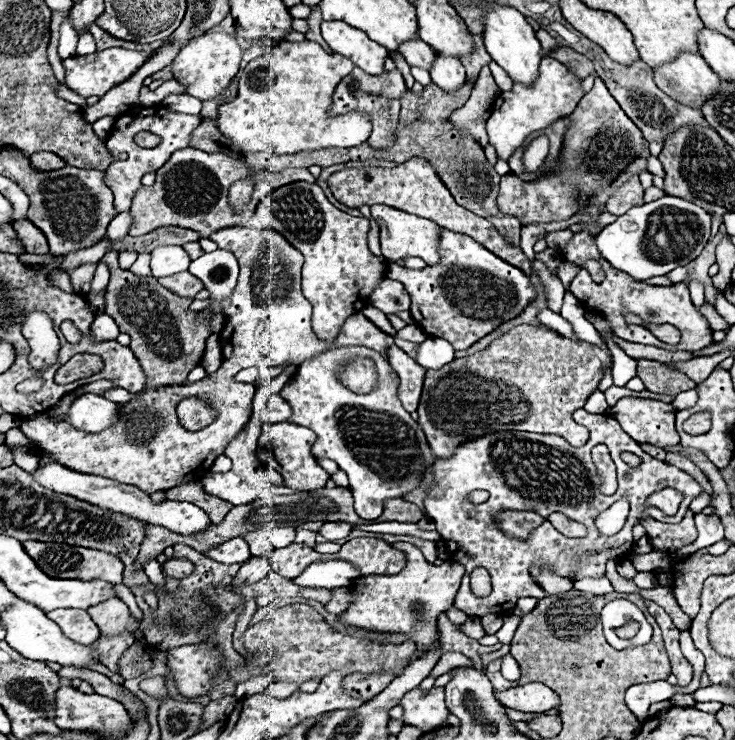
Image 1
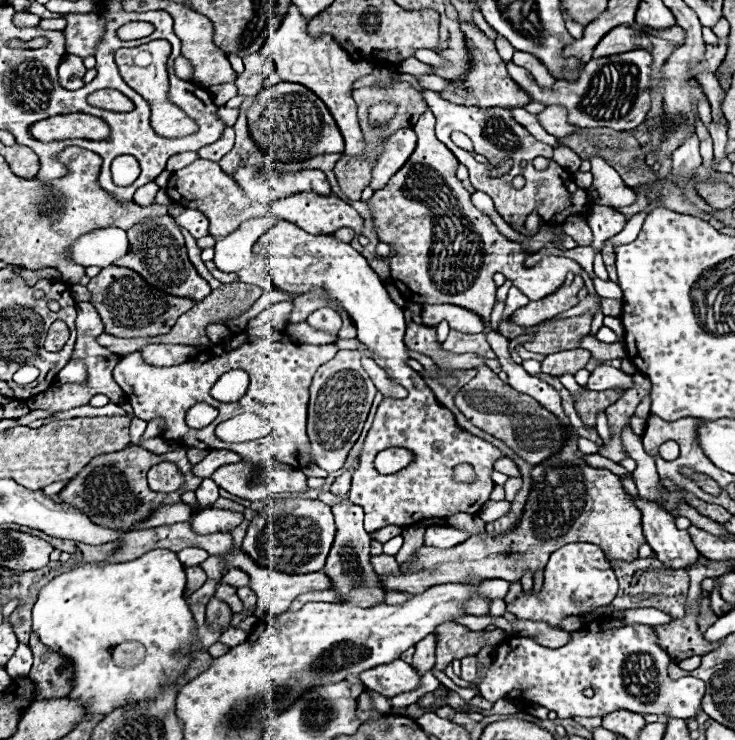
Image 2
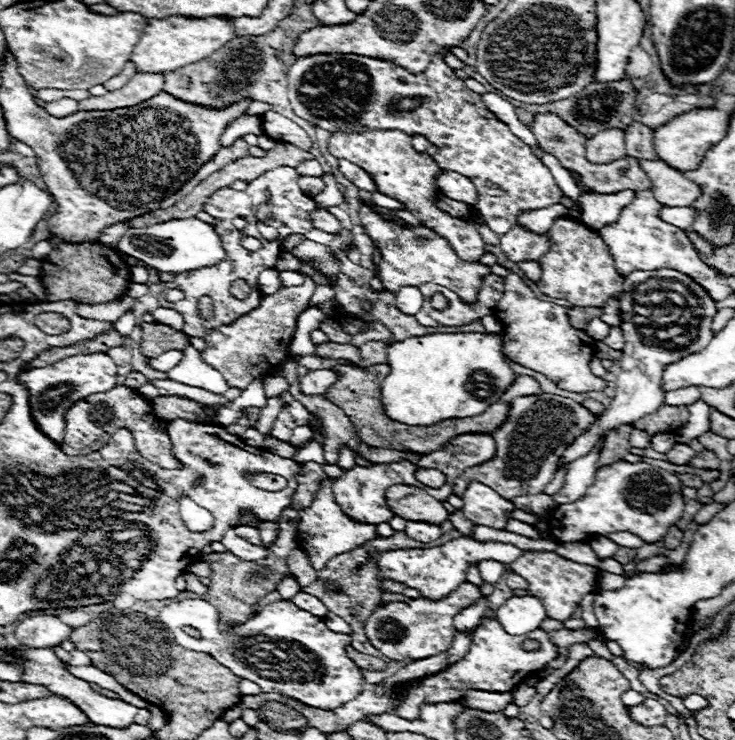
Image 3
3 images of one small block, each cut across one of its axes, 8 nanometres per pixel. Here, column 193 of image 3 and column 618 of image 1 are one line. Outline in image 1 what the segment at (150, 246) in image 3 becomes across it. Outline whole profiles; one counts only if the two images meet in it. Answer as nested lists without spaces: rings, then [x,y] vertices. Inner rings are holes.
[[[662,196],[660,200],[648,202],[644,206],[630,208],[616,222],[604,226],[604,230],[598,236],[594,236],[594,244],[596,244],[596,248],[598,248],[598,252],[602,254],[604,260],[608,260],[616,270],[626,272],[634,280],[664,276],[678,266],[686,266],[688,262],[692,262],[702,252],[702,248],[706,246],[706,242],[710,238],[710,218],[712,216],[708,212],[704,212],[700,206],[696,206],[696,204],[692,204],[684,198]]]

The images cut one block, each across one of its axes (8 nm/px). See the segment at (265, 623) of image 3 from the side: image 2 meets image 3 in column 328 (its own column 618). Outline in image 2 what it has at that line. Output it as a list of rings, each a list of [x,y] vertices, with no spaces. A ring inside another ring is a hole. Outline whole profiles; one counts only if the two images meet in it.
[[[594,620],[586,624],[586,628],[572,632],[572,640],[562,648],[544,648],[536,644],[532,638],[508,638],[504,640],[494,654],[494,662],[490,664],[484,680],[478,684],[480,696],[496,702],[500,698],[522,698],[526,702],[540,704],[548,710],[554,710],[558,718],[576,718],[576,716],[606,716],[614,710],[630,710],[640,714],[664,714],[670,718],[696,718],[702,710],[702,698],[704,698],[704,682],[698,678],[680,678],[670,680],[668,678],[668,664],[670,656],[656,644],[656,636],[650,626],[626,626],[610,630],[608,622]],[[592,688],[594,696],[584,696],[584,690]]]

